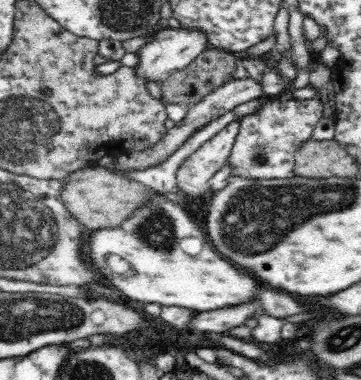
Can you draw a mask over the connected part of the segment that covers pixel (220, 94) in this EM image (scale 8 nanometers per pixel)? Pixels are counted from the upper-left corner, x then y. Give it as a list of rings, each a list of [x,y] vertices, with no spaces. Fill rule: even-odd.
[[[238,78],[227,82],[216,88],[216,90],[213,90],[210,94],[207,94],[200,102],[198,102],[198,104],[189,107],[186,118],[178,123],[175,128],[168,130],[168,136],[166,136],[160,144],[156,144],[156,146],[150,148],[148,152],[120,154],[120,156],[116,158],[116,166],[117,168],[123,168],[124,170],[142,170],[163,163],[163,161],[166,161],[173,153],[175,153],[186,140],[189,140],[189,136],[194,135],[194,133],[202,126],[215,120],[215,118],[220,118],[220,116],[226,114],[228,110],[236,108],[238,104],[246,104],[246,102],[250,102],[250,100],[262,97],[268,96],[263,91],[262,83],[253,78]]]

